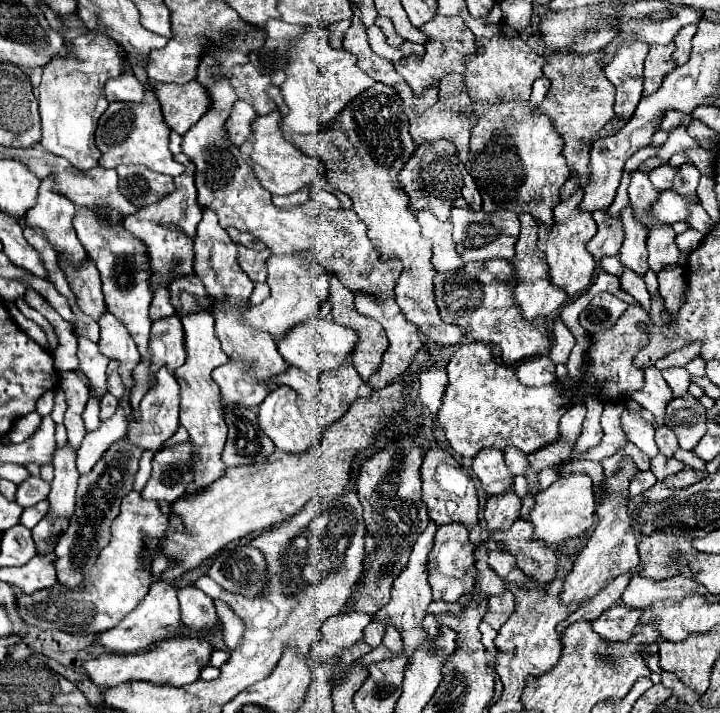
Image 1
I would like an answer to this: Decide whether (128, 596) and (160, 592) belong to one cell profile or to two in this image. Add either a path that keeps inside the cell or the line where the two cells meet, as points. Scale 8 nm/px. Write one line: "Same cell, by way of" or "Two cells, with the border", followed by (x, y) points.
Two cells, with the border (120, 623), (146, 597), (151, 582), (154, 579)

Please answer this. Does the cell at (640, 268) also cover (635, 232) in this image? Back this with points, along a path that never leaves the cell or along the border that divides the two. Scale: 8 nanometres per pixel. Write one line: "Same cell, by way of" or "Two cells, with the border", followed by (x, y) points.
Same cell, by way of (632, 240)

